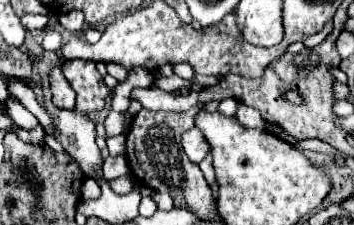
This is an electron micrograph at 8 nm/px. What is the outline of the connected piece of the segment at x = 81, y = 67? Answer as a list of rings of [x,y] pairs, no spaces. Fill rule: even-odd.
[[[89,59],[65,61],[63,75],[77,91],[77,105],[75,105],[77,111],[93,113],[103,109],[111,89],[105,85],[103,75],[95,67],[95,61],[89,61]]]

